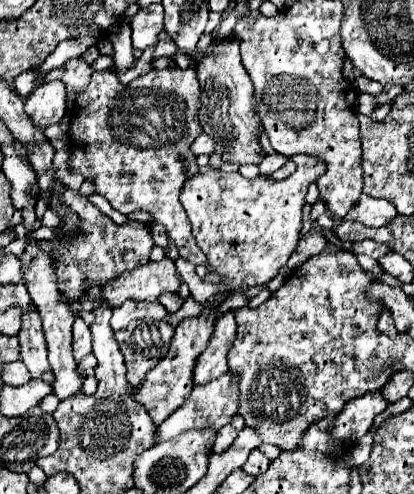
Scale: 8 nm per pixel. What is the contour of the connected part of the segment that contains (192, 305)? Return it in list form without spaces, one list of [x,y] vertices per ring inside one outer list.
[[[189,298],[189,300],[185,300],[185,304],[181,306],[181,310],[177,310],[173,316],[167,318],[167,322],[173,324],[173,326],[177,326],[183,318],[187,318],[187,316],[197,316],[199,312],[201,312],[201,304],[197,304],[193,298]]]

